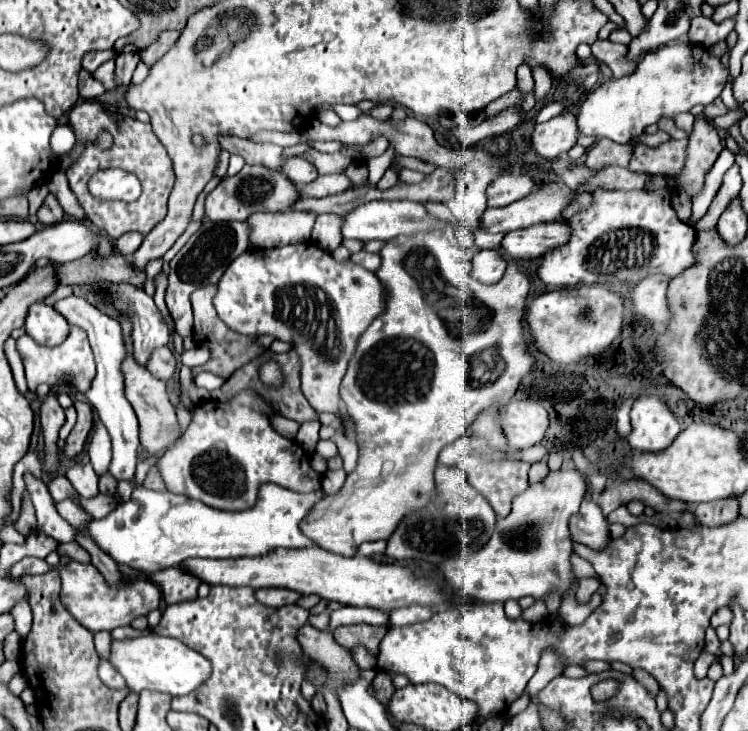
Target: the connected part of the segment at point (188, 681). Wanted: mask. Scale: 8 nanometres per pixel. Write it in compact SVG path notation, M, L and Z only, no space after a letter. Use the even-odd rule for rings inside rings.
M140 636L126 640L112 640L108 662L124 676L126 686L132 692L156 690L172 696L184 696L196 690L210 674L210 662L200 652L184 646L176 638L164 636Z

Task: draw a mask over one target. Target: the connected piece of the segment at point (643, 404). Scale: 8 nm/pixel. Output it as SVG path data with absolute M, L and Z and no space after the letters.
M640 396L630 410L632 432L628 442L632 450L660 452L670 446L680 432L680 424L670 406L658 396Z

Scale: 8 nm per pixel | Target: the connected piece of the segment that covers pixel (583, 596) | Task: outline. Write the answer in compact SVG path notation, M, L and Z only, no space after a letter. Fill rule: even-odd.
M580 578L578 580L578 592L576 592L576 598L580 602L588 602L590 596L596 592L596 588L600 586L600 582L596 578Z

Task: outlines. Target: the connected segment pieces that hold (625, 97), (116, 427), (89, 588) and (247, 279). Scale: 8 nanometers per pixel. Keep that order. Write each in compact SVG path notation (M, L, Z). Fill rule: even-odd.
M678 44L660 48L656 54L646 54L630 76L608 80L590 92L576 114L578 130L584 136L610 138L626 144L638 138L648 124L656 124L660 116L672 118L696 104L708 106L720 96L726 78L728 70L720 64L720 58L712 56L704 46Z
M68 296L68 298L60 300L60 302L56 302L54 308L72 326L78 326L78 328L82 328L88 334L90 346L94 350L98 374L96 374L96 378L92 382L92 388L86 392L86 402L90 402L90 406L96 410L100 422L106 426L106 430L110 434L110 440L112 440L112 460L110 460L108 472L116 480L134 480L136 462L138 462L138 450L140 450L140 438L138 438L140 434L138 434L136 414L134 414L130 402L124 396L124 374L120 370L120 364L126 358L126 348L124 348L122 328L120 328L120 324L114 318L106 316L96 306L92 306L90 302L78 298L78 296Z
M68 562L60 566L58 572L62 580L62 592L60 592L62 606L90 632L98 632L98 630L110 632L118 626L130 624L134 618L148 614L150 610L156 610L160 606L160 598L162 598L160 590L148 578L126 580L126 586L110 588L102 578L102 574L92 564Z
M300 242L240 254L218 282L214 306L222 322L238 334L270 334L292 344L300 358L304 396L316 412L336 412L340 382L358 338L384 312L386 296L374 272L352 260L334 260L330 252L314 242Z

